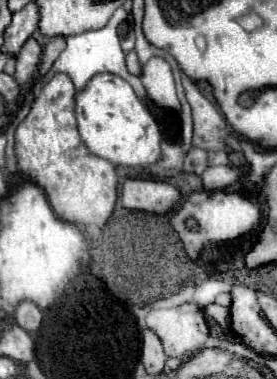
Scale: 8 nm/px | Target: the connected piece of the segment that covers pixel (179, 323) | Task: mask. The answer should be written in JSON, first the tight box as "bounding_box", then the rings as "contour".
{"bounding_box":[147,304,209,358],"contour":[[[181,304],[167,310],[151,310],[147,326],[163,342],[165,354],[181,358],[199,352],[209,338],[209,328],[203,310],[195,304]]]}

